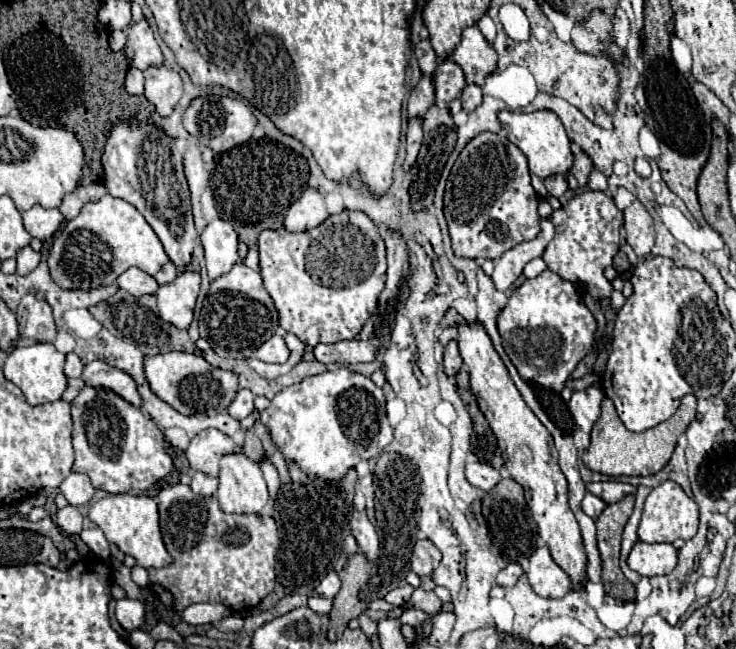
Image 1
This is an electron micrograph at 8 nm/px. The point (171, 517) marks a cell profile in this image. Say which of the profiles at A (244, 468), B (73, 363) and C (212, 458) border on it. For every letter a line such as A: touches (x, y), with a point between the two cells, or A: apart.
A: touches (234, 513)
B: apart
C: apart

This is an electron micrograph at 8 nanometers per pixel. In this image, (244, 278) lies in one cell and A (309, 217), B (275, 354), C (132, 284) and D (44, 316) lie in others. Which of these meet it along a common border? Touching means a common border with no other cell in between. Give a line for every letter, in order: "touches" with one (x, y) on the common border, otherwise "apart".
A: apart
B: touches (264, 342)
C: apart
D: apart

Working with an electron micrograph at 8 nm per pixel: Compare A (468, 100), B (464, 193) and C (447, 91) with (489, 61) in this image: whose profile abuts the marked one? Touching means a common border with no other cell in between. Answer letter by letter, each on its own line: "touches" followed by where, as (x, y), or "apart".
A: touches (475, 84)
B: apart
C: touches (459, 68)

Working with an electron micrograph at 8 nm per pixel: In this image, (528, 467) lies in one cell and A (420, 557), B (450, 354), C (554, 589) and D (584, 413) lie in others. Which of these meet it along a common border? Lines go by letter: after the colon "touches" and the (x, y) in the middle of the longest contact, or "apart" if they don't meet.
A: apart
B: touches (459, 351)
C: touches (559, 565)
D: apart

